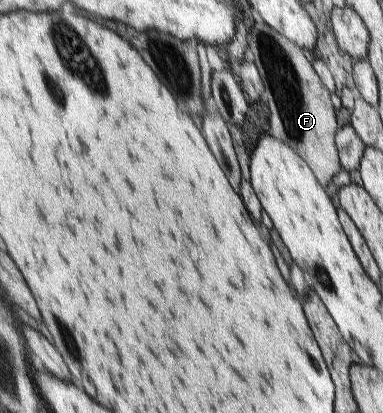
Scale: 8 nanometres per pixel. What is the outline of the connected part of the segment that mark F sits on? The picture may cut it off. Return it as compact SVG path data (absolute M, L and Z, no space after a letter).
M256 18L253 29L248 33L248 42L249 53L264 83L262 99L270 111L268 133L300 155L320 185L330 185L341 170L335 143L338 123L330 92L312 66L313 56L259 18Z

